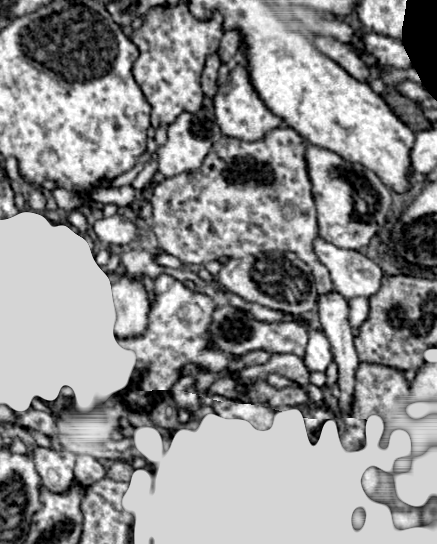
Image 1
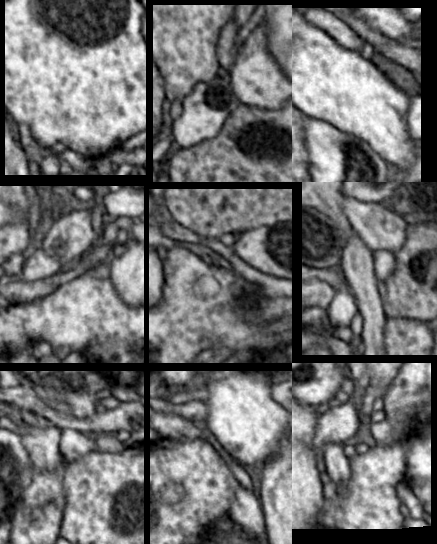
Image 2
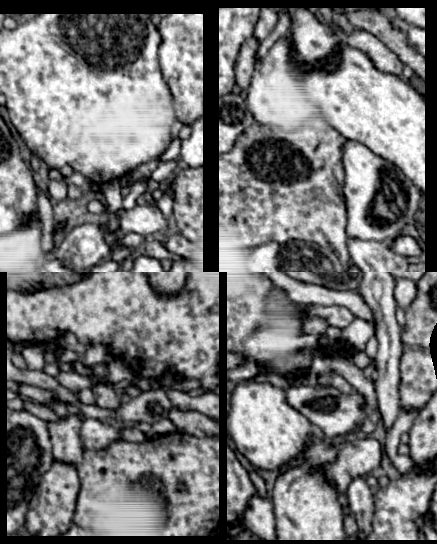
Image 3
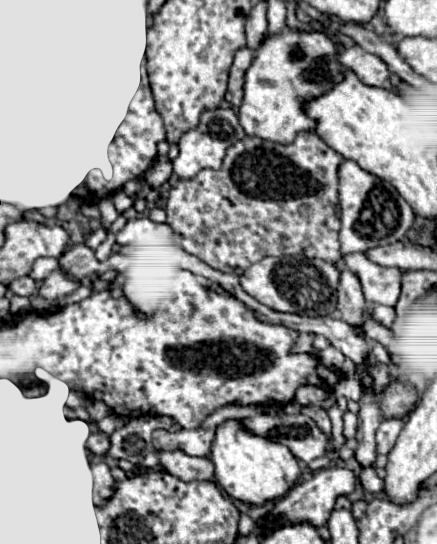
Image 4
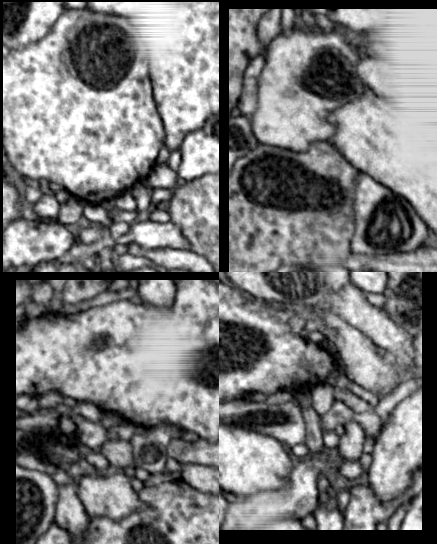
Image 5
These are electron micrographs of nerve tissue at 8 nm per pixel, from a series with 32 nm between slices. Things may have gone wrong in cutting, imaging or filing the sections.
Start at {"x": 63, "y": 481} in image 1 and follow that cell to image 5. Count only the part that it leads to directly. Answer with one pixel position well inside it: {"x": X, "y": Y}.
{"x": 71, "y": 514}

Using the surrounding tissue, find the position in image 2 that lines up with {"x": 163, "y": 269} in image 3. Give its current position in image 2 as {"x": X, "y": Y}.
{"x": 157, "y": 254}

